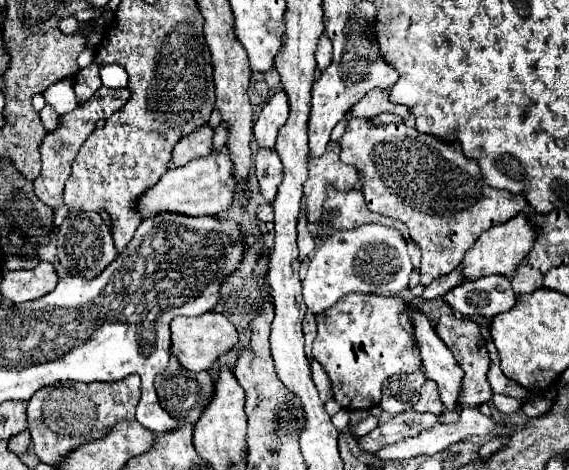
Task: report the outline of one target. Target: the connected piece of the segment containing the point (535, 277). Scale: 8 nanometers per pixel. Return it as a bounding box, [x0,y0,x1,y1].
[511,264,543,296]

